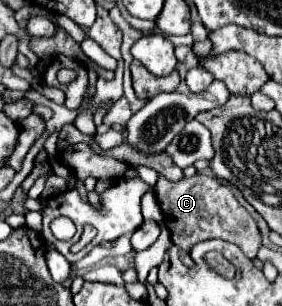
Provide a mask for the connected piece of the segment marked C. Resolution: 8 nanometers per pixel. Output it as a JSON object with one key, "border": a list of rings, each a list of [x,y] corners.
{"border":[[[197,174],[193,178],[183,178],[179,182],[169,182],[159,176],[157,182],[157,202],[163,210],[165,224],[171,230],[173,242],[183,250],[183,262],[187,266],[193,264],[189,258],[189,248],[201,240],[221,238],[227,242],[237,244],[245,256],[255,258],[257,248],[261,246],[261,234],[257,230],[255,220],[249,216],[249,212],[235,200],[233,192],[227,184],[219,182],[213,176]]]}

